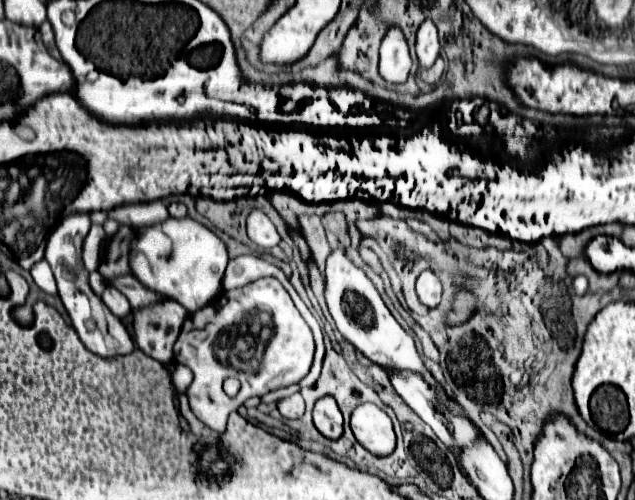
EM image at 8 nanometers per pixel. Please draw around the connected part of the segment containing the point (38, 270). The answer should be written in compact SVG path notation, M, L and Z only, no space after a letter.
M41 260L37 262L33 268L31 268L31 276L33 280L37 282L37 286L47 292L47 294L57 294L57 286L55 286L55 278L53 278L53 272L51 272L51 266Z

